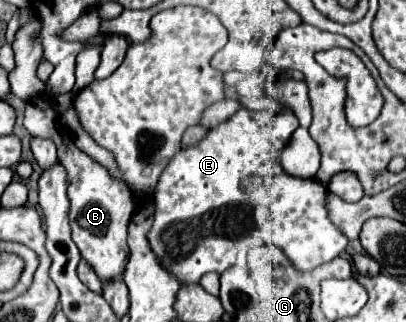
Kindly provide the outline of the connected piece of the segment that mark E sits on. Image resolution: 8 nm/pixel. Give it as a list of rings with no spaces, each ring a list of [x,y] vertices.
[[[284,104],[278,114],[242,108],[226,122],[210,128],[198,144],[178,150],[172,156],[154,190],[154,222],[146,238],[162,268],[174,274],[180,286],[196,284],[208,272],[222,274],[236,264],[238,252],[268,240],[270,244],[276,244],[286,254],[290,264],[300,272],[308,272],[330,262],[346,248],[346,236],[342,236],[342,232],[338,232],[338,228],[334,228],[334,224],[328,220],[324,208],[326,188],[316,184],[312,178],[300,180],[282,172],[280,150],[286,146],[286,140],[290,140],[296,128],[298,118]]]

